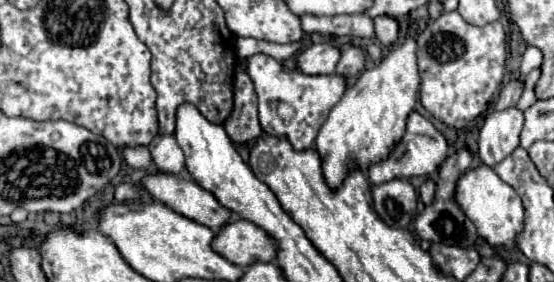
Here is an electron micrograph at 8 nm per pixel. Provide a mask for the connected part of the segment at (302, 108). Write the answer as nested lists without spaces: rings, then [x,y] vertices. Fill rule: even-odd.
[[[253,54],[243,58],[247,62],[247,76],[251,76],[255,84],[255,92],[259,96],[259,124],[271,136],[287,136],[295,150],[305,150],[315,144],[315,136],[321,124],[327,120],[331,108],[341,100],[347,84],[343,76],[307,76],[301,70],[289,70],[279,64],[275,58],[267,54]],[[279,102],[287,102],[293,106],[293,118],[285,124],[285,120],[277,114]]]

